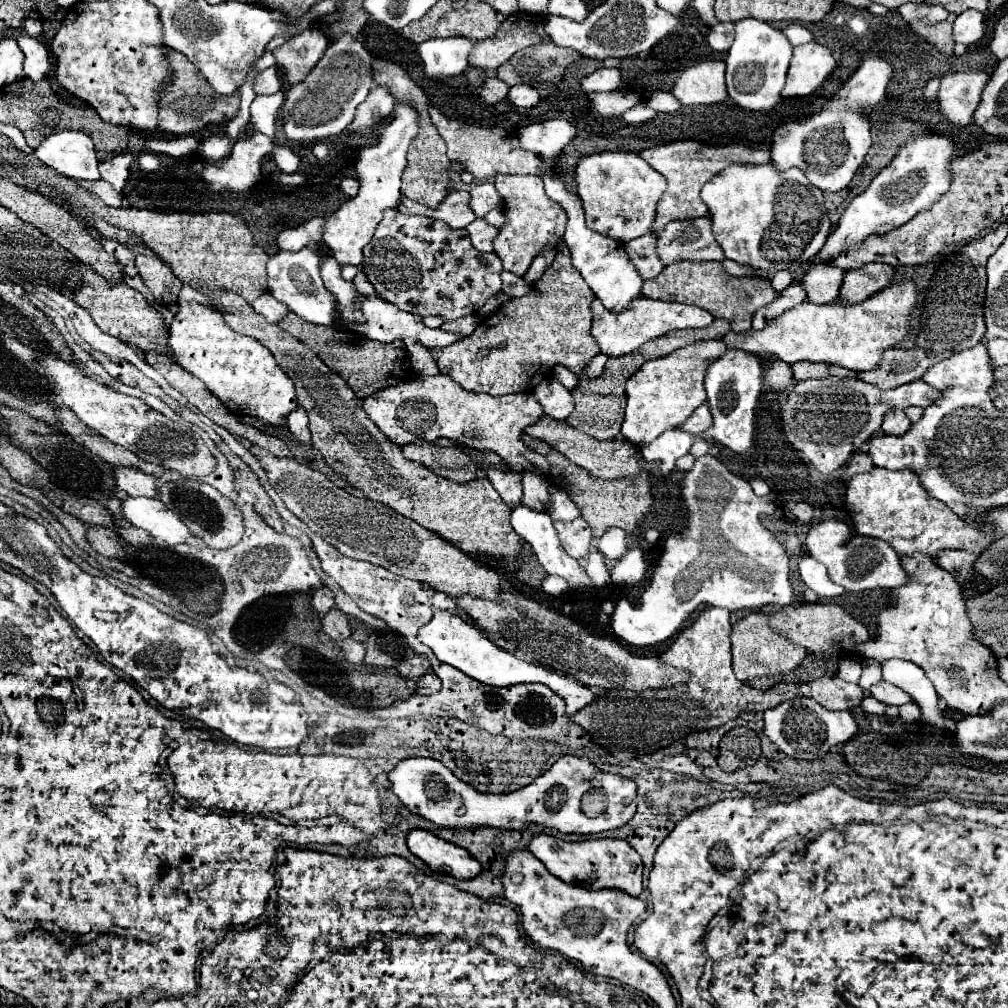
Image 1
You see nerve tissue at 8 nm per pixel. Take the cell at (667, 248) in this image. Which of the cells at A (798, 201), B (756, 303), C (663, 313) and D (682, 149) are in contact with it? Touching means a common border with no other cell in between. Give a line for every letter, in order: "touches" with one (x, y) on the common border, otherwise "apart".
A: touches (715, 237)
B: touches (693, 262)
C: apart
D: touches (680, 219)

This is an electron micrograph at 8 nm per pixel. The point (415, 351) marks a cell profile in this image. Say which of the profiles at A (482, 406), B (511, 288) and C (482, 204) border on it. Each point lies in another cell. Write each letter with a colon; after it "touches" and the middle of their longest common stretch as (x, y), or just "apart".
A: touches (426, 375)
B: apart
C: apart

